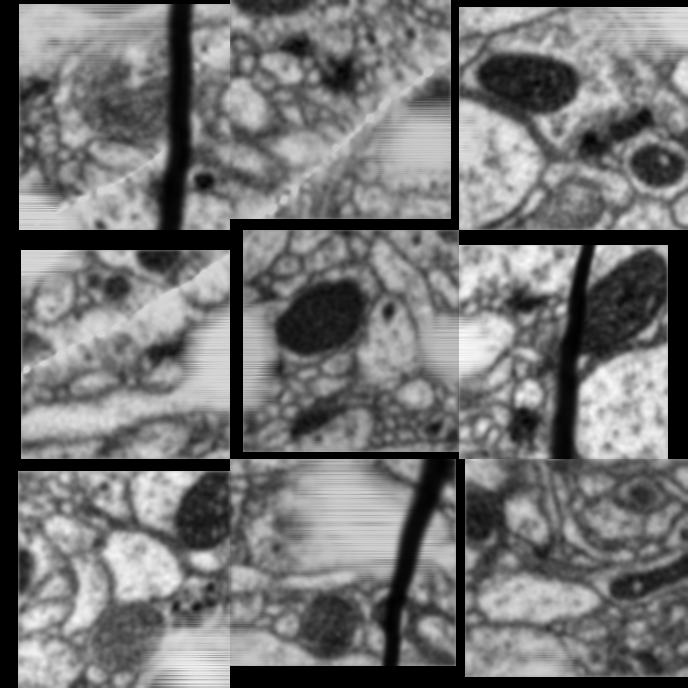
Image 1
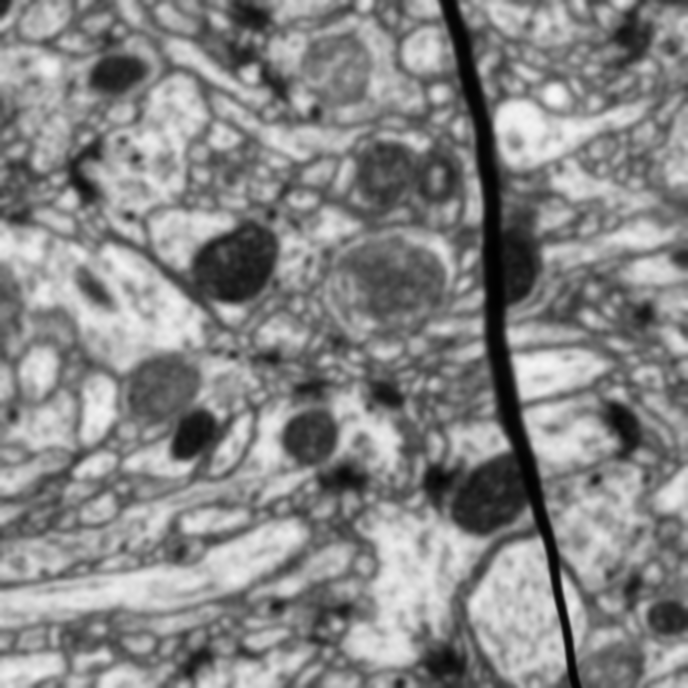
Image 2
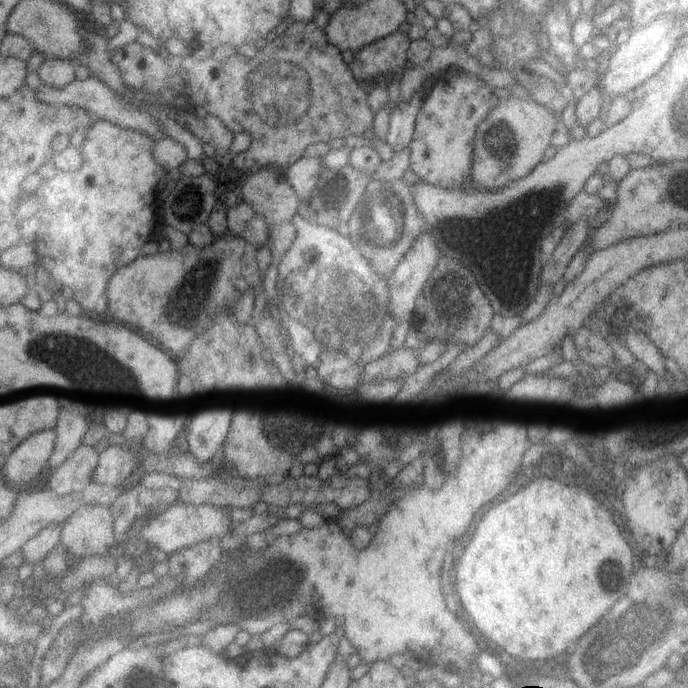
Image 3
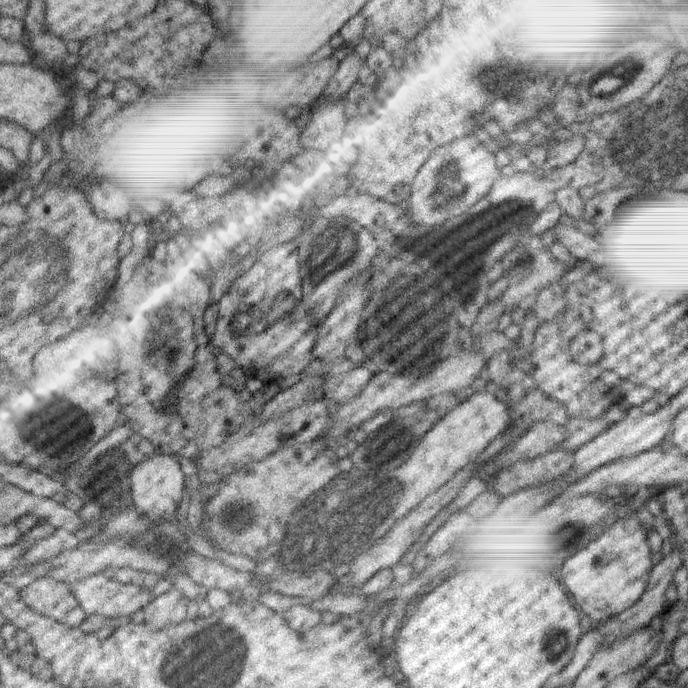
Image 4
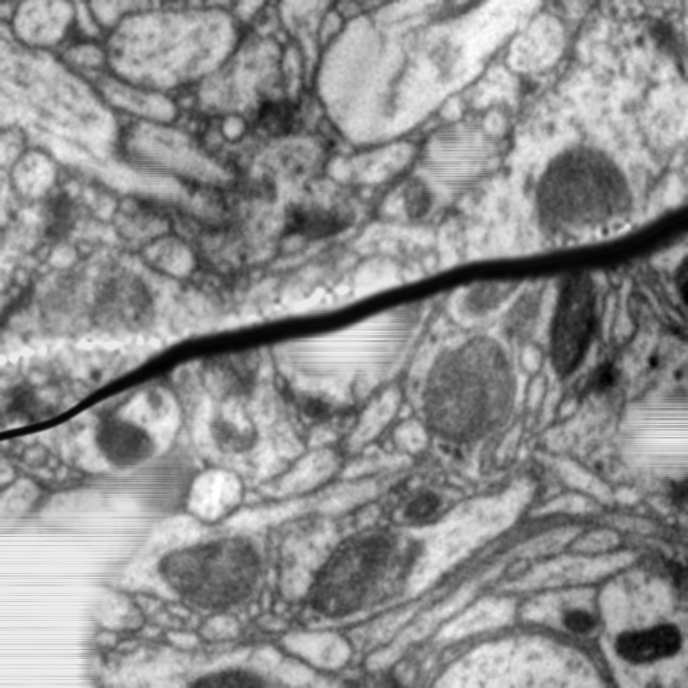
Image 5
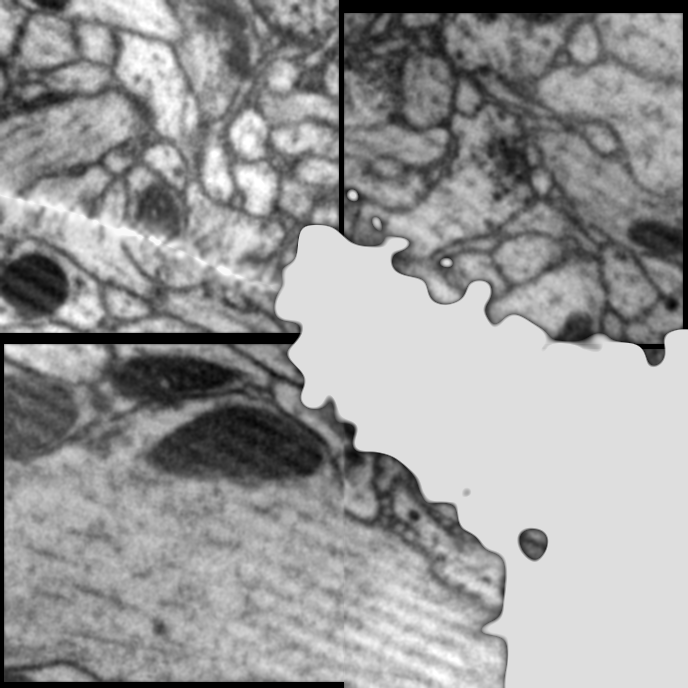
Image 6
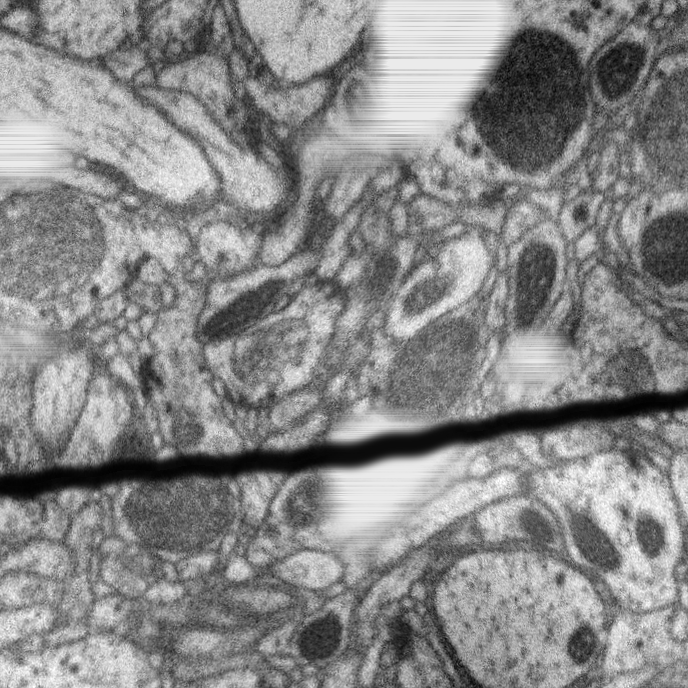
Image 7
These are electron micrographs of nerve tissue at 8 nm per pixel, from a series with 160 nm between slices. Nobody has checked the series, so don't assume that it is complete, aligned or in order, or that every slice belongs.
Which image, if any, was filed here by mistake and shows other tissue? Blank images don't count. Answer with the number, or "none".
6

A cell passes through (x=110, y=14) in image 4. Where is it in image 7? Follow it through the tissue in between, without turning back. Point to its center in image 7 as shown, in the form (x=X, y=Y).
(x=92, y=13)

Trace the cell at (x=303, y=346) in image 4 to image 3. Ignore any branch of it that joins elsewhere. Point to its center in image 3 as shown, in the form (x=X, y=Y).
(x=334, y=306)

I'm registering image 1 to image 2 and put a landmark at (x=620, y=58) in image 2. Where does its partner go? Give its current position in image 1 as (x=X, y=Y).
(x=335, y=44)

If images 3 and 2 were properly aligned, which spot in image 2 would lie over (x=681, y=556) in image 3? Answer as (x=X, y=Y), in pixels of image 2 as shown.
(x=638, y=623)

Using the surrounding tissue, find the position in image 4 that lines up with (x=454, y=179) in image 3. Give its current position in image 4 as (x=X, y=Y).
(x=405, y=195)

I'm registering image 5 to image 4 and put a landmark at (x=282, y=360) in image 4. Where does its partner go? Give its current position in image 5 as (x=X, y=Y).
(x=340, y=403)

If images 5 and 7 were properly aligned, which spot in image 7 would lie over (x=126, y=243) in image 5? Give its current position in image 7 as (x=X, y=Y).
(x=76, y=177)

